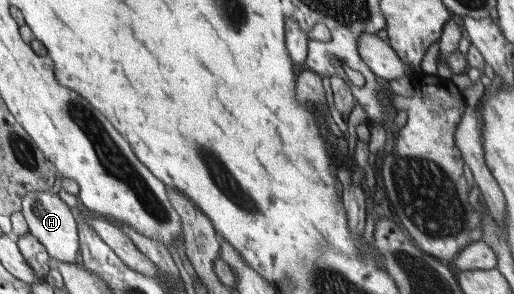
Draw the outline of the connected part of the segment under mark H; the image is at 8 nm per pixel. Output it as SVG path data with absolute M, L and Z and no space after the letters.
M50 190L29 192L22 200L20 212L27 220L29 232L40 241L42 246L46 247L47 253L51 256L52 260L76 262L78 252L82 251L78 222L71 208L58 195L50 193Z

